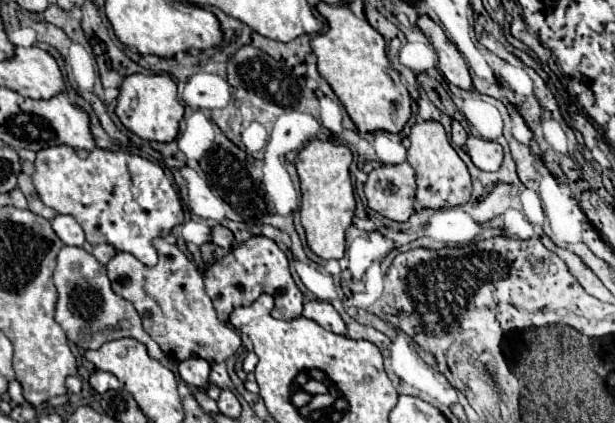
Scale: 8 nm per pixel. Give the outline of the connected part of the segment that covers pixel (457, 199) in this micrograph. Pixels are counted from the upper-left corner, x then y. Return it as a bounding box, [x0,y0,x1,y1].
[407,121,471,209]

